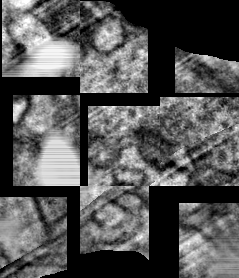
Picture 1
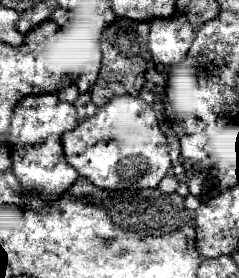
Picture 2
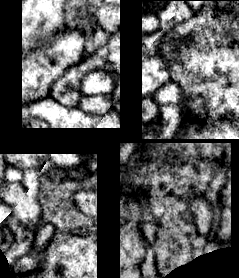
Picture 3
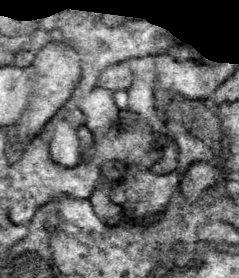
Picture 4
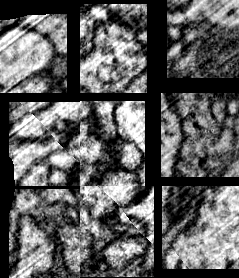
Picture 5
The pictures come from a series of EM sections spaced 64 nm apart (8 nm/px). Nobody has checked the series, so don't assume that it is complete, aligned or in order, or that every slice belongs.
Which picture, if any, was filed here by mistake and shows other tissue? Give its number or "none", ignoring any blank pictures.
2

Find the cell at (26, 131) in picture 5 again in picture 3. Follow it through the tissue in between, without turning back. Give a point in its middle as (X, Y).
(27, 78)

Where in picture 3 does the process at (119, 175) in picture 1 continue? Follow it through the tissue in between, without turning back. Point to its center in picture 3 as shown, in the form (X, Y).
(148, 110)

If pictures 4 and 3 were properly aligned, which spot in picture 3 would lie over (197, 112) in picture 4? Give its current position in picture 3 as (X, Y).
(57, 215)

